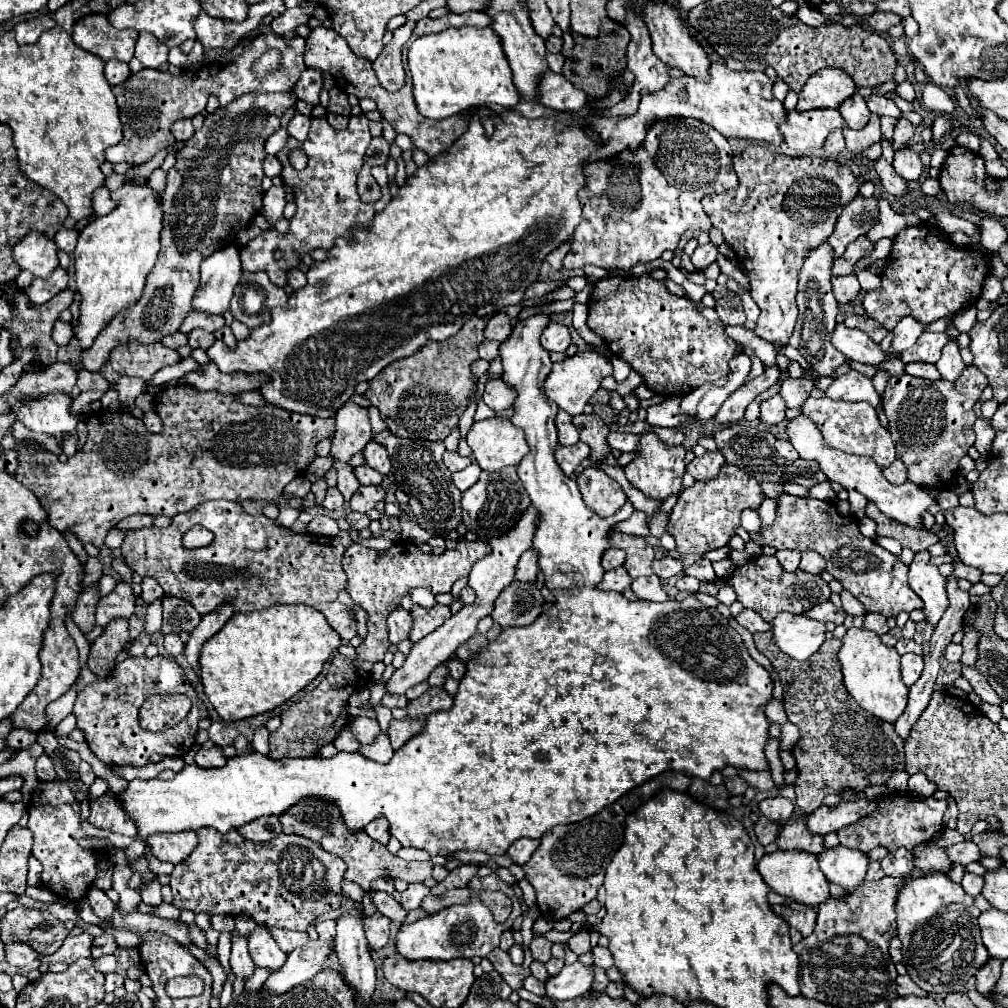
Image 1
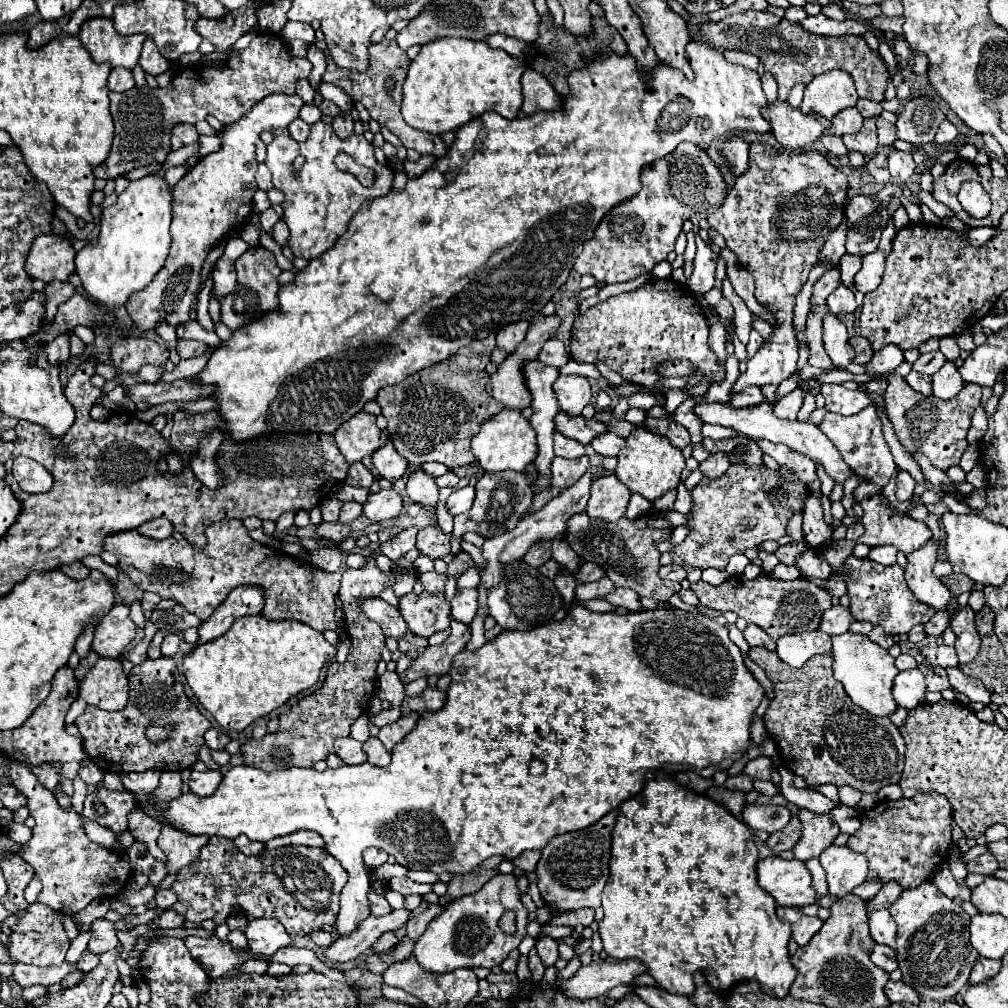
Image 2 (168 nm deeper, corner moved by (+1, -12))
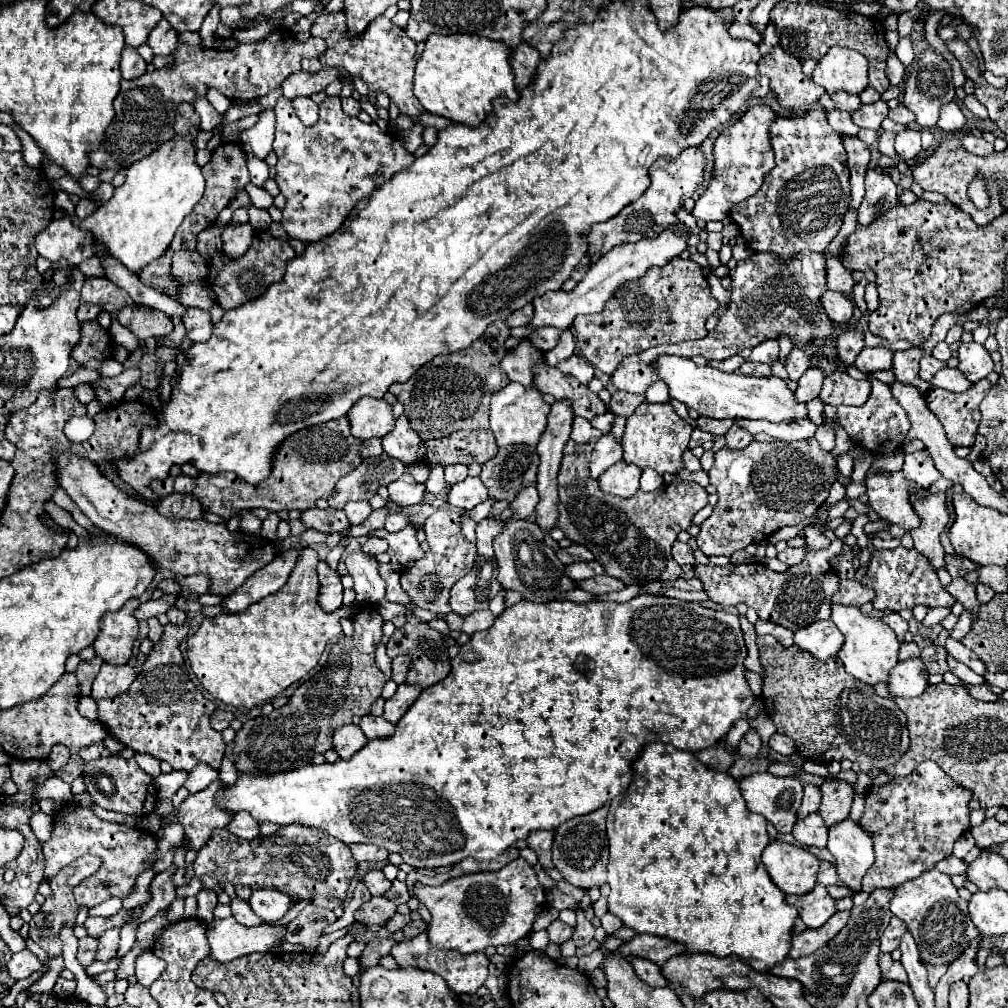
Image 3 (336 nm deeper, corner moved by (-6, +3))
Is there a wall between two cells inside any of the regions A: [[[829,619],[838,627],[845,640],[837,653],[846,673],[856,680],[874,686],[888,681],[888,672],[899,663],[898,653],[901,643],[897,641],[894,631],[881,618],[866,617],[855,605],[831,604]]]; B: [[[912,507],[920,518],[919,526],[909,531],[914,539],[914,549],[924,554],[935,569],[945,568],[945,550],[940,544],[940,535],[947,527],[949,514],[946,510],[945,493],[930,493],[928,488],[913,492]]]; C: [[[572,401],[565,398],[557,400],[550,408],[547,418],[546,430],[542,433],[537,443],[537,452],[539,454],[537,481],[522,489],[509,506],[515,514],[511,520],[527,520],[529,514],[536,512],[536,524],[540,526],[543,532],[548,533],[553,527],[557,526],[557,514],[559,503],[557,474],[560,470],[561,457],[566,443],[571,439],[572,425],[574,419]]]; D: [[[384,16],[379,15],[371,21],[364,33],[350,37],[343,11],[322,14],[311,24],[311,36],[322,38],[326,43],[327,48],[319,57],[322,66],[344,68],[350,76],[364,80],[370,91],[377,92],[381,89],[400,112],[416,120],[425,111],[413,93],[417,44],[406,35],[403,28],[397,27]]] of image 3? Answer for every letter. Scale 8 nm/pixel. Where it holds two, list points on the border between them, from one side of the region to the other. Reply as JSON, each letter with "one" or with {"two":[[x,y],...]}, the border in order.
{"A":"one","B":"one","C":{"two":[[536,482],[538,502],[534,507],[535,511]]},"D":"one"}

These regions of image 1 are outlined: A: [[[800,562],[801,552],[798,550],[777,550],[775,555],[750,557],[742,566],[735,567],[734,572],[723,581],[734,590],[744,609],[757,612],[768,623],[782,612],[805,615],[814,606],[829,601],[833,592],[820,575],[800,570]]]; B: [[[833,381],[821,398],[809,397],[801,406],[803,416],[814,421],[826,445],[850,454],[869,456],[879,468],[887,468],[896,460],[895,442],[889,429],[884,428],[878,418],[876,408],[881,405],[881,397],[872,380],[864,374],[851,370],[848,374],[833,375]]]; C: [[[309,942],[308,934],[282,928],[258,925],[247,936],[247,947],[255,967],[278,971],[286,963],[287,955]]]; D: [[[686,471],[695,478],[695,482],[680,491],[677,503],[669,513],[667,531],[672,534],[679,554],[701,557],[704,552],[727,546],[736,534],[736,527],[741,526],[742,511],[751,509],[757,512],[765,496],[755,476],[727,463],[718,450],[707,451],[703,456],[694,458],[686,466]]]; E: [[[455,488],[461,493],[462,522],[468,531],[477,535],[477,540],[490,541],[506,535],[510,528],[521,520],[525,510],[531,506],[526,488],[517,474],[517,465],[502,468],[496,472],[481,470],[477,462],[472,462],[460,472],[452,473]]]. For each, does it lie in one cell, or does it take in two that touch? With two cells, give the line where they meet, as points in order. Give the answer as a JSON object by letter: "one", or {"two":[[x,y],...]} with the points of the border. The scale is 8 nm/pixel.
{"A":{"two":[[775,555],[777,561],[787,571],[793,571],[798,567]]},"B":{"two":[[825,396],[846,401],[862,400],[870,403],[875,408]]},"C":{"two":[[270,928],[273,939],[286,955]]},"D":{"two":[[726,463],[719,468],[717,474],[711,479],[695,481]]},"E":{"two":[[482,470],[478,479],[461,493]]}}

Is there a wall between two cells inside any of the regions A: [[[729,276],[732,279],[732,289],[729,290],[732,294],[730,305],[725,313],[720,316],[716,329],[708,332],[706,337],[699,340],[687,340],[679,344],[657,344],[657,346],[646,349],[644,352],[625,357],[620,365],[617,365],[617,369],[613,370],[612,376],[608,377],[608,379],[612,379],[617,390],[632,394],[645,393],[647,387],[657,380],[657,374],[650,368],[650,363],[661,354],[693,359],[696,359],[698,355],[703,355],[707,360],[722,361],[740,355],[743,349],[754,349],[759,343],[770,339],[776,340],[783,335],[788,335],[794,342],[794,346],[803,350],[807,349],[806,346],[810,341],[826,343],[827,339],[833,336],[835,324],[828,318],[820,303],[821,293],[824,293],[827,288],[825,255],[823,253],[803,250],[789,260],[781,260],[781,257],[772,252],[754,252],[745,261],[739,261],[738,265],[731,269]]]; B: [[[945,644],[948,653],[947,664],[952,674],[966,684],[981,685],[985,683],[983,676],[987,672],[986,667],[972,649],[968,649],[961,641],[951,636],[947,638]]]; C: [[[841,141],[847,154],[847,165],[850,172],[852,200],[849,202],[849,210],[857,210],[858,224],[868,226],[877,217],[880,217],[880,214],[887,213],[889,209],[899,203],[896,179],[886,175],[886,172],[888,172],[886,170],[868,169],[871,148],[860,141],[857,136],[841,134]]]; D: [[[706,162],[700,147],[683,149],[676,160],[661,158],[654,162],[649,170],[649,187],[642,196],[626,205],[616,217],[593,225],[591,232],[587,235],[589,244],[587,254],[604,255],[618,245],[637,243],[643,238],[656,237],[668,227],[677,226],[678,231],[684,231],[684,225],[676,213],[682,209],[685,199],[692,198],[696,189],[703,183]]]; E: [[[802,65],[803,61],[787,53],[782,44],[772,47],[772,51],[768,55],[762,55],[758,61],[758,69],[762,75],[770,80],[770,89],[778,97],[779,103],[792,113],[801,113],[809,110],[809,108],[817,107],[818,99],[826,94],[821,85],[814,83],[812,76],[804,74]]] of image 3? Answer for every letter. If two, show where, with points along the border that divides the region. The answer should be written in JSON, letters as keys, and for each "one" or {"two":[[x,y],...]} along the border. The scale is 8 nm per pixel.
{"A":"one","B":{"two":[[948,654],[965,665],[982,676]]},"C":{"two":[[868,169],[864,174],[863,197],[857,209]]},"D":"one","E":"one"}

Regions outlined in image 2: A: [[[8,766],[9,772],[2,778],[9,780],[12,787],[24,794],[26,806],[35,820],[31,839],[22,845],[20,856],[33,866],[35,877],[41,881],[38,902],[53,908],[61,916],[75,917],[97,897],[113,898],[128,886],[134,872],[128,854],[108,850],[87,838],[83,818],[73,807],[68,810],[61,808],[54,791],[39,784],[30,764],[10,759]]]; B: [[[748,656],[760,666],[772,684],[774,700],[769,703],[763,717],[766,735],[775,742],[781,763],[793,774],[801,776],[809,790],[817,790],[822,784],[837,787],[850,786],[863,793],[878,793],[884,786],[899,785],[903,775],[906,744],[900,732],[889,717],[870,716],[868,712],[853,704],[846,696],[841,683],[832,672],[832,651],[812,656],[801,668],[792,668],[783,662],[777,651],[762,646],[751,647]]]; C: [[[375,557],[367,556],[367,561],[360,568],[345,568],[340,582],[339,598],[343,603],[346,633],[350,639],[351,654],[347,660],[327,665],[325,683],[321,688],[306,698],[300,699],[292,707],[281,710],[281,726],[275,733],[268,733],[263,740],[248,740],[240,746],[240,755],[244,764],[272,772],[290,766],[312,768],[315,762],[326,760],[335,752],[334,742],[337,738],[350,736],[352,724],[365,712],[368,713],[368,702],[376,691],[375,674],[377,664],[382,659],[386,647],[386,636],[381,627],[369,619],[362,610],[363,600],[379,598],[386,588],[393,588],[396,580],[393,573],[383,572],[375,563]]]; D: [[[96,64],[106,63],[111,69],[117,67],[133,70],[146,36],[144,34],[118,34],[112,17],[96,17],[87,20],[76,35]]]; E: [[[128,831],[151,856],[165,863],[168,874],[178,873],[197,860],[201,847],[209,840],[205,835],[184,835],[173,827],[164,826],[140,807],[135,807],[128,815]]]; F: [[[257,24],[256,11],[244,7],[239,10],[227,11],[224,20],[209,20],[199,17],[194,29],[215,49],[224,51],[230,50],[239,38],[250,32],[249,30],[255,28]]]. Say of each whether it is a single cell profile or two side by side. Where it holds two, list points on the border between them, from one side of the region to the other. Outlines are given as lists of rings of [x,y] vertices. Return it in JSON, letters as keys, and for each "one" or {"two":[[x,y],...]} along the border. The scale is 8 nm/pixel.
{"A":"one","B":"one","C":"one","D":"one","E":{"two":[[165,826],[160,830],[156,840],[158,848],[165,856],[165,863]]},"F":"one"}

